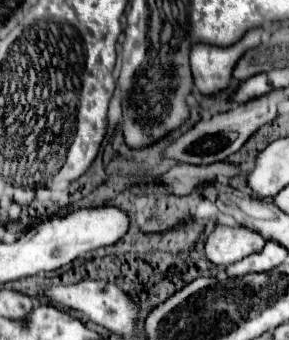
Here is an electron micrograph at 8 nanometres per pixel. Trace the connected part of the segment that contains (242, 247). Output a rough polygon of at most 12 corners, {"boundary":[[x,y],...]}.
{"boundary":[[244,226],[208,234],[204,250],[216,266],[262,252],[266,240]]}

